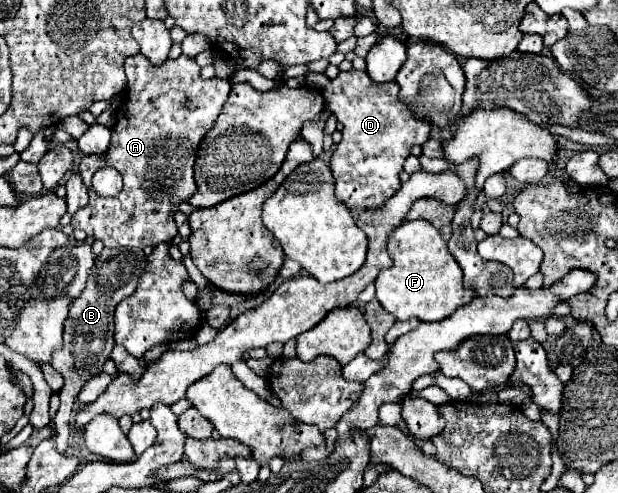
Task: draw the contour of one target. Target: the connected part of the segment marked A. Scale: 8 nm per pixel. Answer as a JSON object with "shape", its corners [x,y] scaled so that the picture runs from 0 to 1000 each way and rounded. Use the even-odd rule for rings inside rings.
{"shape":[[[215,112],[202,120],[202,148],[206,148],[206,193],[196,233],[189,233],[189,249],[180,262],[180,298],[167,314],[138,314],[128,331],[128,355],[144,383],[144,416],[128,424],[118,436],[115,456],[121,465],[134,465],[141,477],[163,485],[170,501],[251,501],[257,493],[277,493],[286,477],[286,460],[280,436],[286,432],[286,416],[303,408],[316,391],[316,363],[312,363],[312,331],[316,331],[316,302],[322,286],[332,278],[335,262],[348,249],[354,233],[374,168],[367,160],[325,160],[322,132],[316,120],[303,112],[290,112],[286,120],[270,120],[261,136],[244,132],[231,112]],[[163,339],[183,339],[199,355],[199,387],[189,400],[160,400],[147,379],[147,359]]]}

